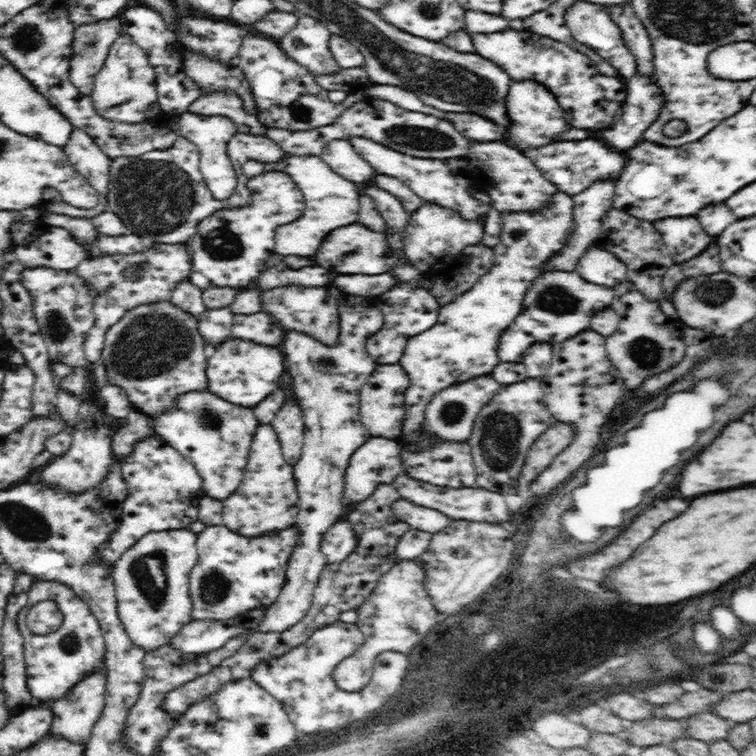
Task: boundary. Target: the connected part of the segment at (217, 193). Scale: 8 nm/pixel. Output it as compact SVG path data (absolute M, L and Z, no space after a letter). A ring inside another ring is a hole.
M190 111L182 113L178 124L180 124L182 137L193 142L201 152L200 171L202 171L213 197L224 200L224 198L232 196L237 186L237 174L228 154L228 142L234 134L239 132L236 128L237 124L231 118L225 116L204 116Z

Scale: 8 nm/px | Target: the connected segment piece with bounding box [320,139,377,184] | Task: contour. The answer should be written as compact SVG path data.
M336 139L329 142L323 147L320 156L336 174L342 174L344 178L356 184L373 181L377 174L374 167L356 152L348 140Z

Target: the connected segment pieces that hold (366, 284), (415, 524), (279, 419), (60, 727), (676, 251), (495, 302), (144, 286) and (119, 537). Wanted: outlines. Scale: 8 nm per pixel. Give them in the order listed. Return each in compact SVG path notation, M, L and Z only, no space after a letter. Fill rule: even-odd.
M344 274L344 276L336 276L334 286L348 292L348 296L356 294L356 296L368 296L368 298L379 297L382 292L394 286L394 278L390 274L376 274L376 276Z
M398 500L393 506L394 514L400 520L404 520L406 524L410 524L412 529L416 528L416 530L436 534L444 526L450 524L448 516L444 516L442 512L436 512L432 508L420 508L420 506L414 506L412 502L406 502L406 500Z
M286 400L282 410L276 412L276 418L272 420L271 425L278 434L277 438L286 463L296 465L302 455L304 441L304 420L300 406L292 400Z
M106 669L92 672L82 682L78 682L64 698L58 698L58 700L51 702L53 719L49 732L74 744L88 744L90 737L92 737L92 728L96 726L102 716L102 710L104 710L106 687Z
M694 216L680 218L662 218L654 220L656 231L662 234L662 240L668 246L672 260L682 264L696 258L712 242L712 238L702 230L700 221Z
M559 191L538 212L500 212L503 228L500 242L492 247L494 264L490 272L481 276L470 290L442 306L438 324L410 338L400 360L400 366L410 378L408 390L404 394L406 416L401 432L401 435L408 436L408 441L421 433L424 412L432 400L430 396L456 382L468 382L476 376L486 376L500 364L496 356L500 336L521 313L522 301L530 282L548 271L543 270L542 264L562 246L566 246L566 237L573 227L573 206L572 197Z
M152 243L152 248L146 252L136 254L111 254L100 255L100 258L88 257L84 259L74 272L82 277L90 287L93 295L93 313L95 324L87 332L83 344L86 358L89 362L99 362L104 348L106 332L112 324L118 322L128 310L142 306L142 304L154 304L154 302L166 302L172 298L172 290L182 282L189 280L191 271L191 255L186 244L157 244ZM135 266L135 272L139 274L137 279L126 279L124 270Z
M158 436L138 442L134 456L119 456L119 464L128 496L121 509L119 525L110 533L109 539L95 550L97 560L105 566L113 566L145 534L186 529L198 520L198 500L206 497L202 494L202 477L196 468Z

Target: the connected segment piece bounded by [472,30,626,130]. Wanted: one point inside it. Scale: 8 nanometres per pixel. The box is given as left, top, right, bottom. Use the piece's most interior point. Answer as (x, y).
(589, 100)

